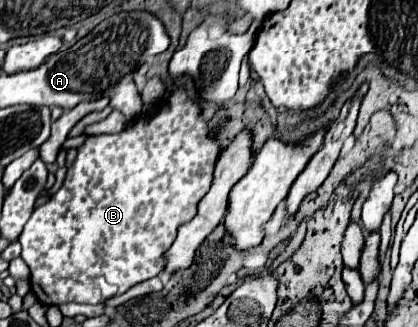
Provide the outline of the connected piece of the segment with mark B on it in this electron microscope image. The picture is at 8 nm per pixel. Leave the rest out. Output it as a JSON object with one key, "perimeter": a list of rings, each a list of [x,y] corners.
{"perimeter":[[[175,87],[169,95],[165,95],[163,97],[163,105],[157,109],[155,117],[137,117],[137,119],[129,121],[121,133],[115,133],[115,135],[93,135],[93,137],[87,137],[85,143],[77,149],[75,161],[71,165],[67,165],[67,175],[65,175],[65,181],[63,181],[61,189],[57,193],[53,193],[41,207],[37,207],[33,211],[33,215],[27,221],[23,233],[19,235],[19,243],[23,247],[21,259],[29,265],[29,271],[31,271],[31,291],[37,297],[37,301],[47,305],[47,307],[49,305],[69,303],[69,301],[99,305],[99,303],[107,301],[109,297],[125,293],[127,289],[131,289],[133,285],[137,285],[141,281],[157,277],[163,271],[163,267],[165,267],[165,251],[175,241],[177,227],[181,223],[185,223],[185,221],[195,217],[197,203],[211,189],[213,169],[215,169],[215,163],[219,159],[219,153],[221,153],[219,141],[209,131],[207,121],[201,117],[201,107],[187,95],[185,87]]]}

